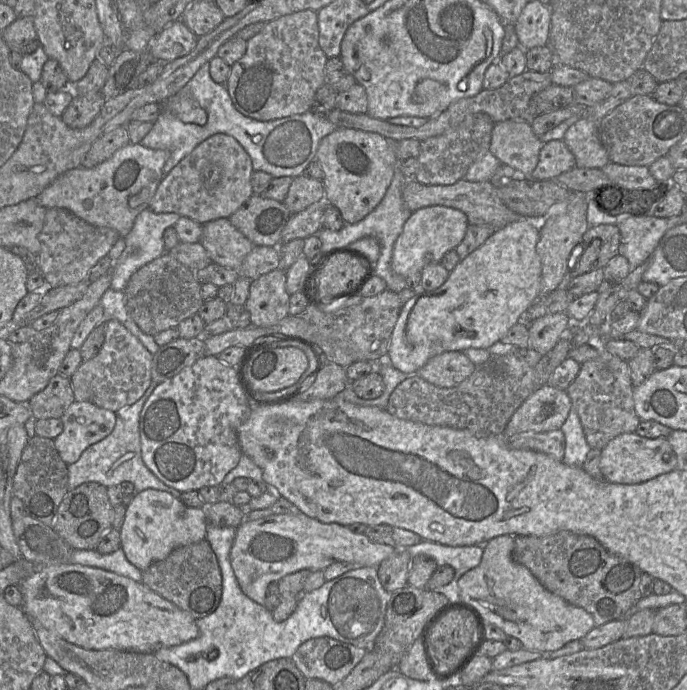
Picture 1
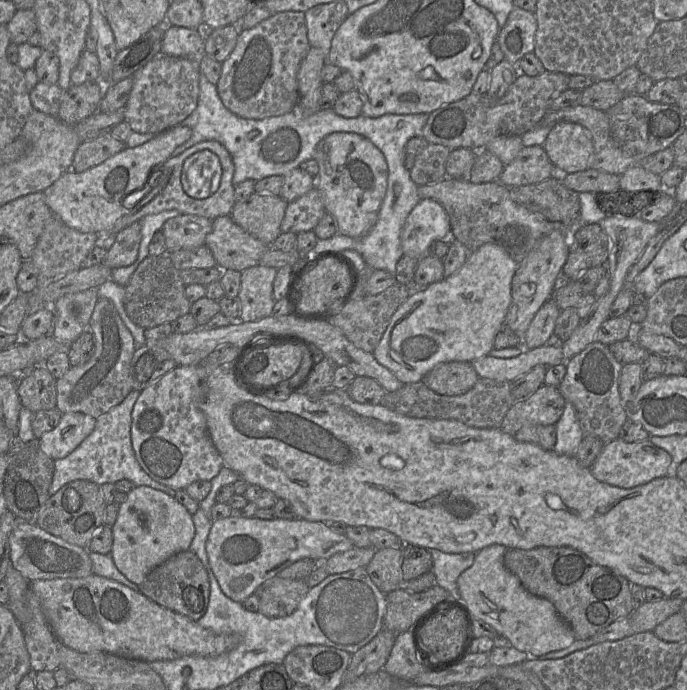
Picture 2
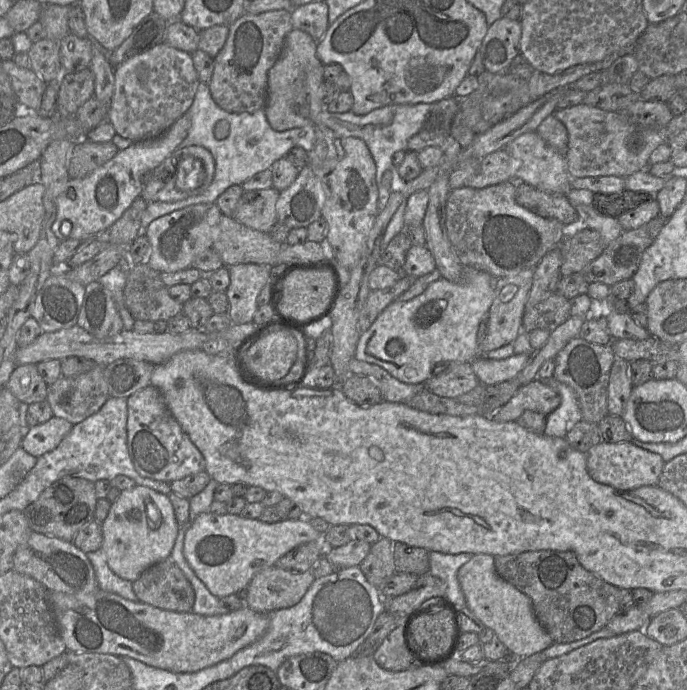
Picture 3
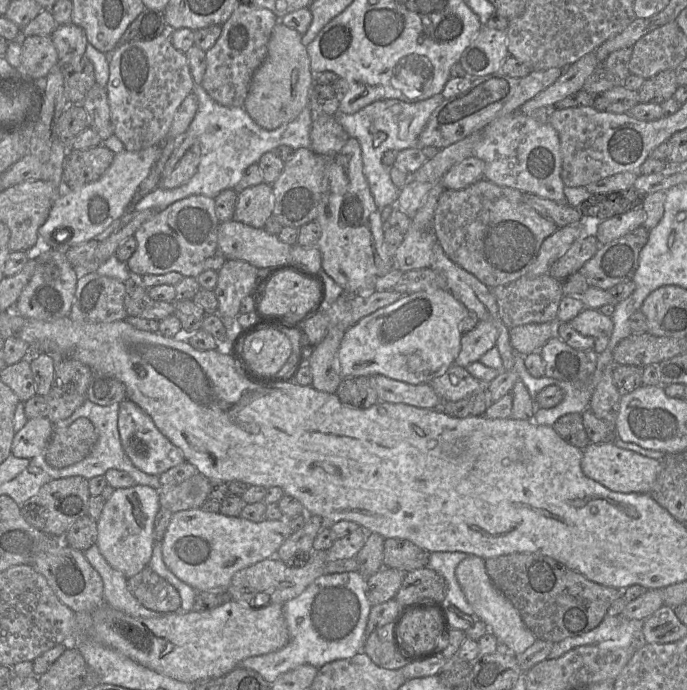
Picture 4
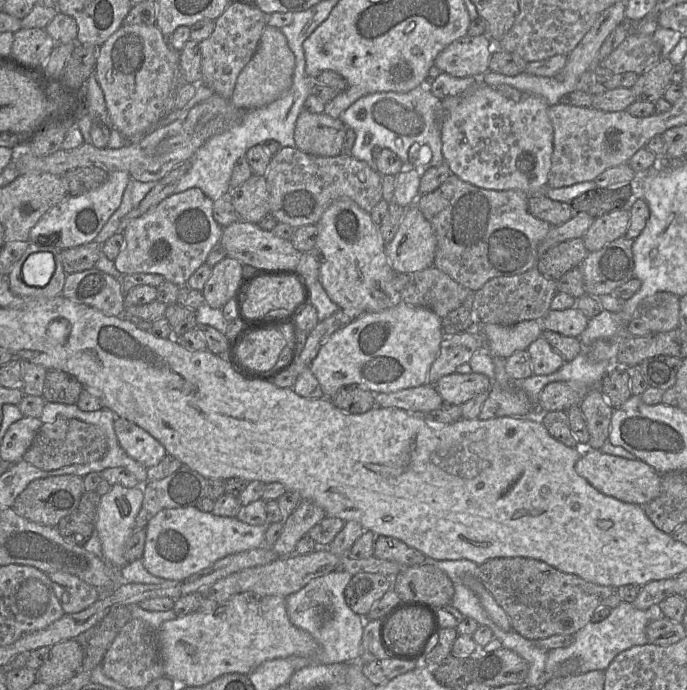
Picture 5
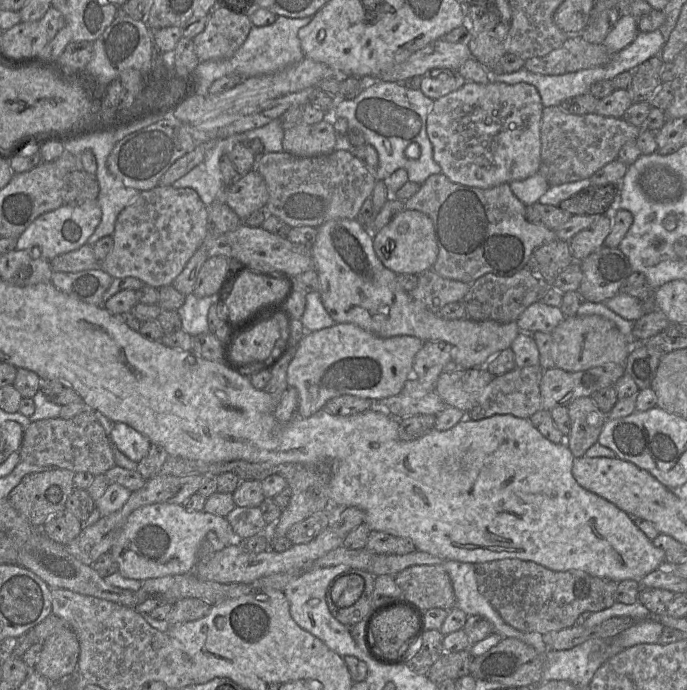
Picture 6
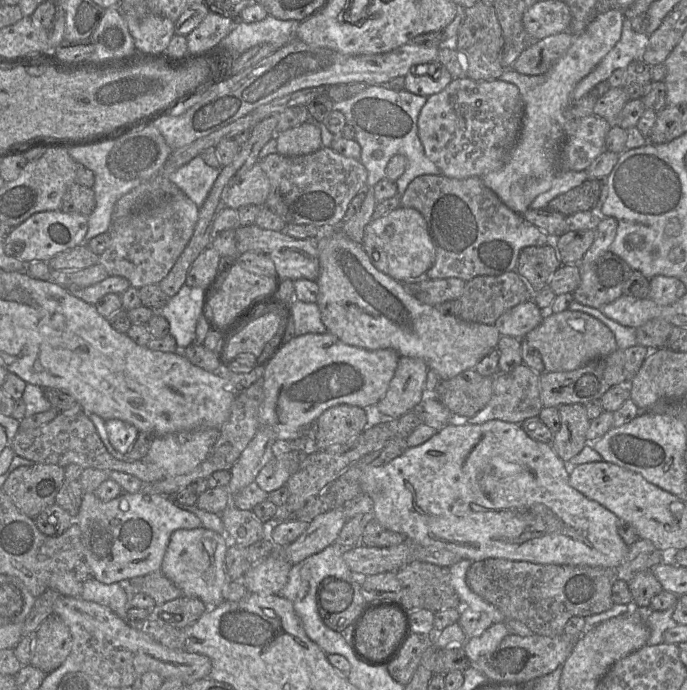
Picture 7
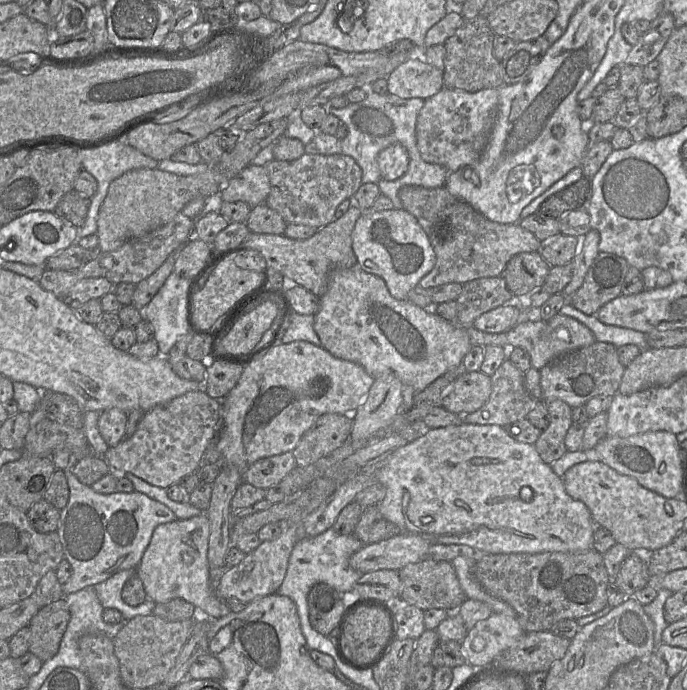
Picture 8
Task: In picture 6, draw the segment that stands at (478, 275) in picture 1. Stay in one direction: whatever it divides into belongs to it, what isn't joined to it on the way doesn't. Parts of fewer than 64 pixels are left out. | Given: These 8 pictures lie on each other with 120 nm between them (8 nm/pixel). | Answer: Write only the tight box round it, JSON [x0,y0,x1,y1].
[287,323,423,417]

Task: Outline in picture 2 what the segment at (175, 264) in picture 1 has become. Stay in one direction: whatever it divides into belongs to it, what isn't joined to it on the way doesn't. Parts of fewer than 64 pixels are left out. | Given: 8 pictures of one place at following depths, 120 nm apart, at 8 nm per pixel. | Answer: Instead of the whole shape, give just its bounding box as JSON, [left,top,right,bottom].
[124,253,191,328]

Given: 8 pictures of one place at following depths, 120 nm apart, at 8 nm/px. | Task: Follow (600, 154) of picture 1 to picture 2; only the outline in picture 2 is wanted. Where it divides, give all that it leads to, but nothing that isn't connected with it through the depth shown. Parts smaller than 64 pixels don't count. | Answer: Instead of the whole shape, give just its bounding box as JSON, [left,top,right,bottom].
[542,122,592,174]

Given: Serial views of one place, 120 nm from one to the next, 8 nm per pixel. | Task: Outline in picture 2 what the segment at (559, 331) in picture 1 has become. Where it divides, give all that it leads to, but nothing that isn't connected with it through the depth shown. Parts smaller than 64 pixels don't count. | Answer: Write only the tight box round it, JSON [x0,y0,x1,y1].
[524,298,560,350]

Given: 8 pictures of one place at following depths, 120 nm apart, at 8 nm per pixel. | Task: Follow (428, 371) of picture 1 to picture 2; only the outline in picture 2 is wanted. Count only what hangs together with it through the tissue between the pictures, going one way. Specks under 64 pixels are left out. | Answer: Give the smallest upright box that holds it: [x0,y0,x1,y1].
[421,361,478,396]

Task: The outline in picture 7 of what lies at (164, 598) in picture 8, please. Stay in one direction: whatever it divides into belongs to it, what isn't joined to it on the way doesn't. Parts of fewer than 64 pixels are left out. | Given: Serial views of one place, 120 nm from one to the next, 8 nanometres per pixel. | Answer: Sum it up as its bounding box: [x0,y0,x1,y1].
[160,527,229,609]

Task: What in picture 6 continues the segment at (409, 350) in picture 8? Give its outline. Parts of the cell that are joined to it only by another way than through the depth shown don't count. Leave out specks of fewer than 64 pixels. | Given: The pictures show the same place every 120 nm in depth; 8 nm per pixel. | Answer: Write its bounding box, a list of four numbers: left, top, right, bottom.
[311,219,521,369]

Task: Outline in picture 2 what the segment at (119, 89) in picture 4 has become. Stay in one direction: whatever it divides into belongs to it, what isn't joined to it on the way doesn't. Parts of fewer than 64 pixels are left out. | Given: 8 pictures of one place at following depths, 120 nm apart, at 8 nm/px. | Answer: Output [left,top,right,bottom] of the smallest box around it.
[123,53,200,135]

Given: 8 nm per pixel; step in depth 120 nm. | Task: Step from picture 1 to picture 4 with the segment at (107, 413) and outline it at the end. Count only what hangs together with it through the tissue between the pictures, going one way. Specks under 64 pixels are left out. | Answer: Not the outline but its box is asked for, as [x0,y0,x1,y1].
[11,417,55,459]

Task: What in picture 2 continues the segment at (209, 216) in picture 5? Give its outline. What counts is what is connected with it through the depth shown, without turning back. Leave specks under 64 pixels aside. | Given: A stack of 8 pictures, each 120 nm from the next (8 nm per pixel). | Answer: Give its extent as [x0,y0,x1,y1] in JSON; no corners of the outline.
[161,214,212,253]

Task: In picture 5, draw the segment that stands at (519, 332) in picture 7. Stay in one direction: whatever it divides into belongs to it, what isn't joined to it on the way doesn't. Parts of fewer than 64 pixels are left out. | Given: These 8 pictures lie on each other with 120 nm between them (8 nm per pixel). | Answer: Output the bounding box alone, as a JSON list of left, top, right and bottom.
[541,307,589,337]

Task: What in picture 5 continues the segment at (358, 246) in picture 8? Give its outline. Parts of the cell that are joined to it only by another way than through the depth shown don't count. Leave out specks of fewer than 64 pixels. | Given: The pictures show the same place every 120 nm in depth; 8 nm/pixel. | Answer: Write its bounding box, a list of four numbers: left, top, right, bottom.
[385,205,436,274]

